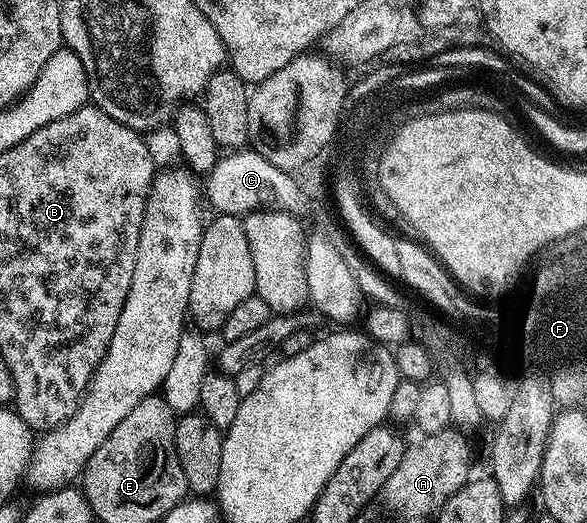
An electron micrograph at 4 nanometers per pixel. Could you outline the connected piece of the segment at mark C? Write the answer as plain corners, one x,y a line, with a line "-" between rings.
245,148
219,157
204,182
208,200
217,213
243,216
267,206
297,213
302,204
302,190
294,177
293,173
270,164
255,150

